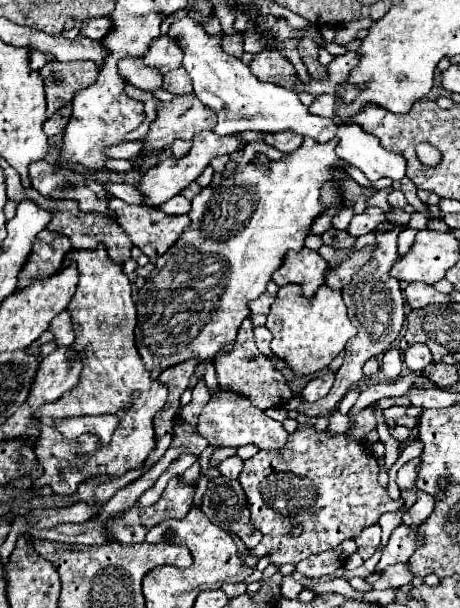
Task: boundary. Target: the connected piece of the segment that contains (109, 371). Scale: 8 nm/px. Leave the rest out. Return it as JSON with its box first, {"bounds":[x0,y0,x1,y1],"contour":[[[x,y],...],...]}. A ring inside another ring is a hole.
{"bounds":[38,247,168,481],"contour":[[[104,247],[92,251],[72,249],[64,259],[64,265],[74,261],[80,271],[80,285],[74,293],[74,299],[68,305],[76,341],[72,349],[86,351],[82,377],[78,387],[70,395],[64,395],[56,403],[48,403],[38,409],[38,419],[48,417],[84,417],[84,415],[106,415],[118,413],[126,403],[130,407],[122,415],[110,443],[102,445],[100,439],[91,434],[80,437],[86,452],[93,453],[88,463],[76,473],[80,481],[94,477],[120,477],[132,469],[142,469],[146,457],[156,447],[154,439],[154,415],[164,407],[168,389],[162,381],[152,379],[144,369],[142,357],[136,351],[134,327],[136,327],[136,305],[132,301],[132,289],[128,277],[122,273],[122,267],[112,263]]]}

